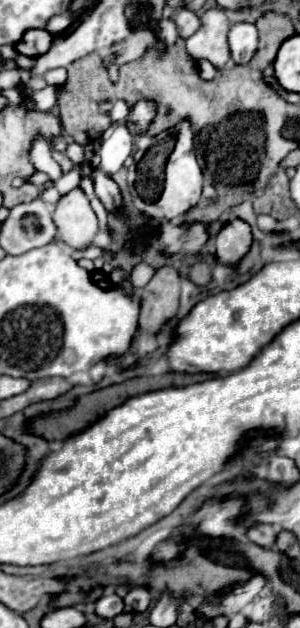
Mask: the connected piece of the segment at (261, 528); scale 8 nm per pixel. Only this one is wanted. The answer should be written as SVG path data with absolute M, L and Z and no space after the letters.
M259 524L259 526L253 526L247 530L247 538L259 546L267 546L271 548L275 544L275 538L277 538L277 532L279 528L273 526L273 524Z

